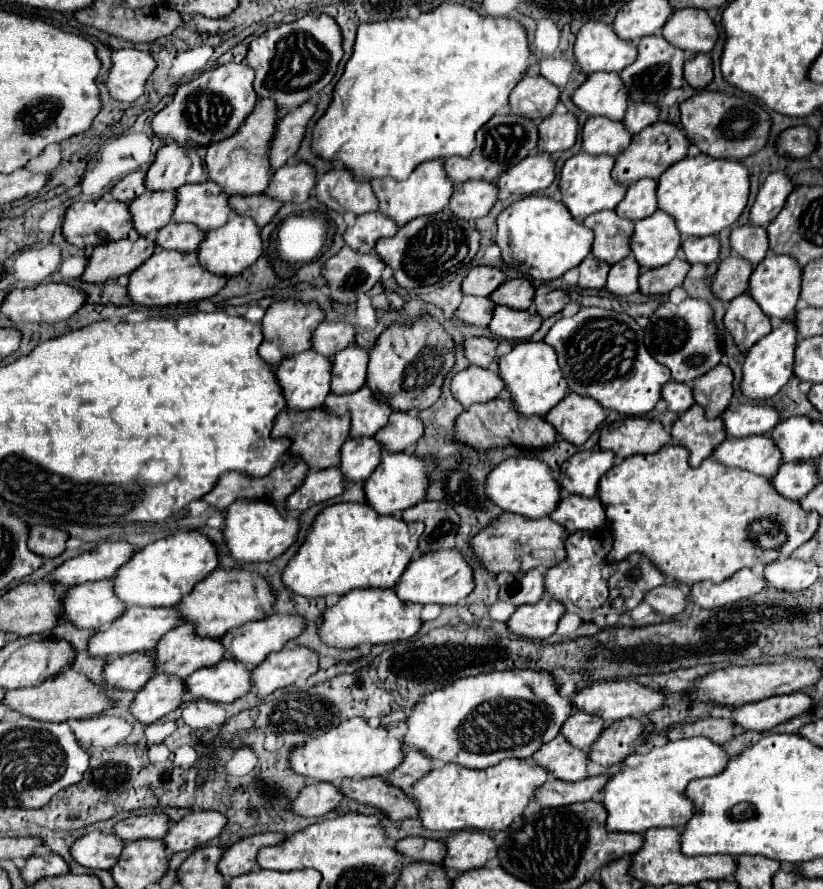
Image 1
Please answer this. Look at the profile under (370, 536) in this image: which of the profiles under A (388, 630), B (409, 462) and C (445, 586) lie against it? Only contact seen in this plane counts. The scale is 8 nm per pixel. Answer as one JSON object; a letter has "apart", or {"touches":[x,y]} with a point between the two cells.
{"A":{"touches":[364,588]},"B":{"touches":[380,514]},"C":{"touches":[403,571]}}

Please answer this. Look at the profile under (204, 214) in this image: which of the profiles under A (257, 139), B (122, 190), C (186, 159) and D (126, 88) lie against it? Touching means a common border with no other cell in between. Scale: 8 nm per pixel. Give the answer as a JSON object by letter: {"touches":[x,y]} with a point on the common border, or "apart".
{"A":{"touches":[219,187]},"B":"apart","C":{"touches":[191,184]},"D":"apart"}

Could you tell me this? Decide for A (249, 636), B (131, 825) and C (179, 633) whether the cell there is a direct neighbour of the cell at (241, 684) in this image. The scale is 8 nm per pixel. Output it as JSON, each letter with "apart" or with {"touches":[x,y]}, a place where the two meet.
{"A":{"touches":[238,661]},"B":"apart","C":{"touches":[204,667]}}

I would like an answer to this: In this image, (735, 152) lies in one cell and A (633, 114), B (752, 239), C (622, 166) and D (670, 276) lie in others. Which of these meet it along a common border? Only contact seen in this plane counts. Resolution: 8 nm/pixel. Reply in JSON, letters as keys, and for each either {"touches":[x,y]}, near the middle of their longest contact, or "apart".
{"A":"apart","B":"apart","C":{"touches":[685,133]},"D":"apart"}

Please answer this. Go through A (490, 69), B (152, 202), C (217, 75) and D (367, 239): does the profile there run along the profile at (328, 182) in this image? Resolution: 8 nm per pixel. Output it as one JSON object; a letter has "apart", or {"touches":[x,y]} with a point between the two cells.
{"A":{"touches":[351,174]},"B":"apart","C":"apart","D":{"touches":[367,213]}}

